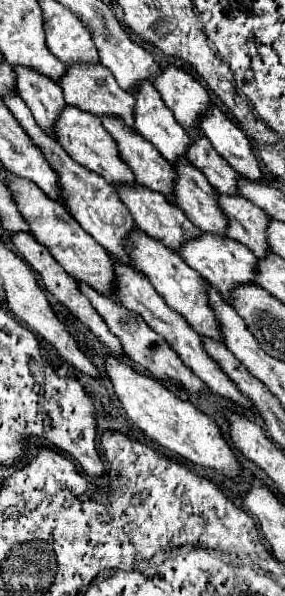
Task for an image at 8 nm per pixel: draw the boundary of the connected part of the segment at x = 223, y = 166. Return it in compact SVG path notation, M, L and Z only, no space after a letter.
M198 130L198 134L192 138L192 146L186 152L186 158L206 174L210 184L218 188L222 194L238 194L236 192L236 178L238 172L226 164L226 160L212 148L208 138Z

